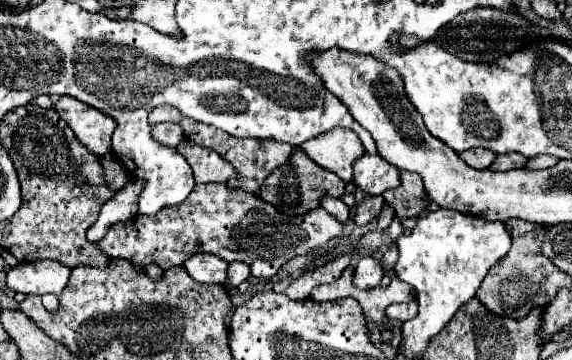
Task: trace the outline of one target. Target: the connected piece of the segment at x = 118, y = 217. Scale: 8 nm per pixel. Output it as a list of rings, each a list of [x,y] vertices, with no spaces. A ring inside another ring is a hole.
[[[130,178],[126,182],[126,188],[122,188],[110,200],[106,200],[96,224],[86,232],[86,238],[90,242],[98,242],[106,236],[110,226],[114,226],[116,222],[132,218],[136,214],[136,208],[138,208],[138,194],[142,192],[142,186],[144,186],[142,180]]]

